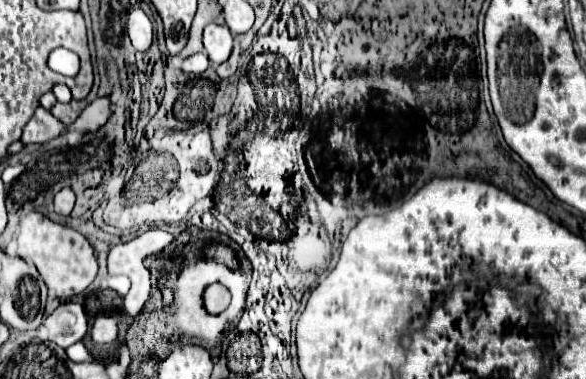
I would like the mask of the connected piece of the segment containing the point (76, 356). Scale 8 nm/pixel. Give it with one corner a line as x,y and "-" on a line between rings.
75,343
75,345
67,347
67,355
69,355
69,359
71,359
71,361
77,361
77,363
81,363
81,361
97,363
97,361
91,357
91,353
85,349
85,345
83,345
83,343

